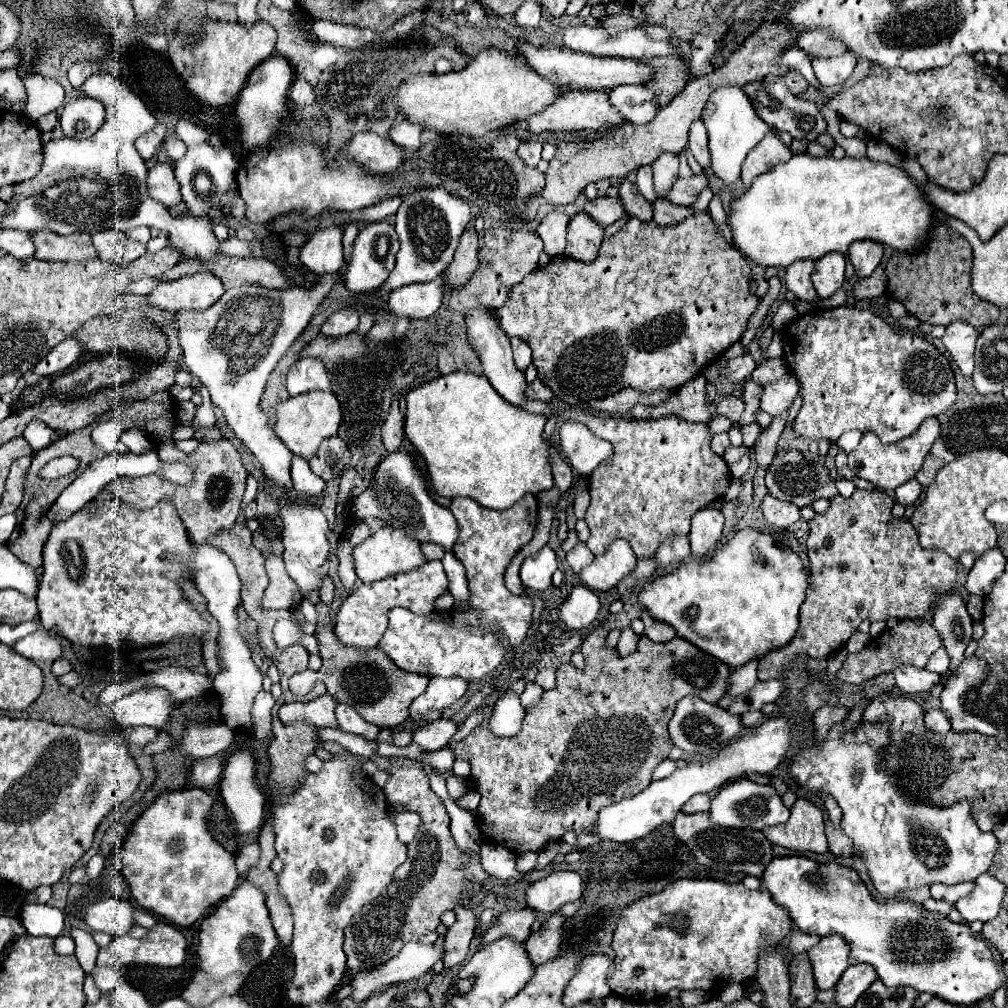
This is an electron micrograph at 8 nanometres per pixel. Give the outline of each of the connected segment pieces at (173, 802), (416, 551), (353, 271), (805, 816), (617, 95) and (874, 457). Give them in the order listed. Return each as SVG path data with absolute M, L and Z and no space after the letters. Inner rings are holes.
M202 789L168 791L140 815L120 849L122 873L142 909L178 927L190 927L238 885L236 857L212 839L206 817L212 797Z
M390 525L378 529L366 541L356 545L352 555L354 555L354 561L356 561L356 575L364 583L380 581L380 579L392 577L396 573L406 573L406 571L412 571L412 569L426 563L426 557L424 557L422 549L420 549L420 543L416 543L414 539L408 539L408 535L404 535L404 531L394 529Z
M388 221L368 223L354 241L352 263L348 265L348 273L344 277L346 289L354 293L368 293L382 287L384 279L388 279L394 267L394 257L398 249L400 241L392 223ZM382 237L388 239L388 249L384 255L378 255L376 245Z
M798 799L790 809L790 819L762 831L774 845L792 849L796 853L826 853L828 843L824 837L824 815L806 799Z
M620 85L608 91L612 105L630 121L636 125L650 123L656 117L656 111L660 107L654 103L652 91L644 85Z
M930 417L926 419L918 431L898 443L892 443L892 445L884 445L876 439L876 433L872 431L866 431L858 443L858 447L848 453L848 467L862 479L870 481L876 489L880 491L886 491L886 493L892 493L896 487L900 487L902 483L906 483L908 479L912 479L918 469L922 467L922 461L924 457L930 453L930 447L932 443L938 439L940 435L940 423L936 417Z

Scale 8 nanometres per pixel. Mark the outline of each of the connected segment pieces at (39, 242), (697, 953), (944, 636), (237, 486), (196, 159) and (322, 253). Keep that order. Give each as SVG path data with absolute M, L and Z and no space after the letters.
M34 231L28 235L32 243L36 243L34 257L42 261L82 261L96 257L88 233L74 233L62 237L52 231Z
M678 879L660 893L630 903L614 929L612 949L616 953L614 973L608 979L612 993L636 1003L664 997L670 989L704 989L710 991L718 981L748 983L756 975L758 955L770 951L790 933L788 913L774 903L768 891L750 891L742 883L722 883L714 879Z
M954 591L940 593L934 603L932 625L938 631L942 645L950 655L952 673L962 663L964 651L972 639L972 617L966 611L964 599Z
M220 439L212 443L200 443L190 455L176 449L176 445L160 445L158 457L162 461L184 461L194 469L194 483L188 487L176 487L176 501L172 501L192 543L204 543L210 535L226 531L234 525L242 505L248 471L240 463L240 455L230 441Z
M206 141L194 147L188 147L186 155L174 163L174 175L182 187L182 199L188 205L190 213L196 217L206 215L220 201L220 197L236 181L236 171L238 171L238 163L232 151L226 147L216 149Z
M338 225L316 231L310 241L300 249L300 261L318 275L338 273L344 265L342 235L344 229Z

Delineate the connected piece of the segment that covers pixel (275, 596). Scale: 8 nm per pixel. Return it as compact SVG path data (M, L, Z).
M266 555L266 571L268 571L268 587L262 599L262 611L274 609L290 609L302 601L300 589L292 583L292 577L284 569L284 561L278 555Z

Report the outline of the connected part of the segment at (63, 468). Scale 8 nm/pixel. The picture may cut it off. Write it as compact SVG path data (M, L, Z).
M58 457L58 459L54 459L52 461L52 465L50 467L46 467L42 473L40 473L40 477L44 477L44 479L52 479L52 477L62 477L62 475L68 475L68 473L72 473L74 469L76 469L76 459L74 457Z

